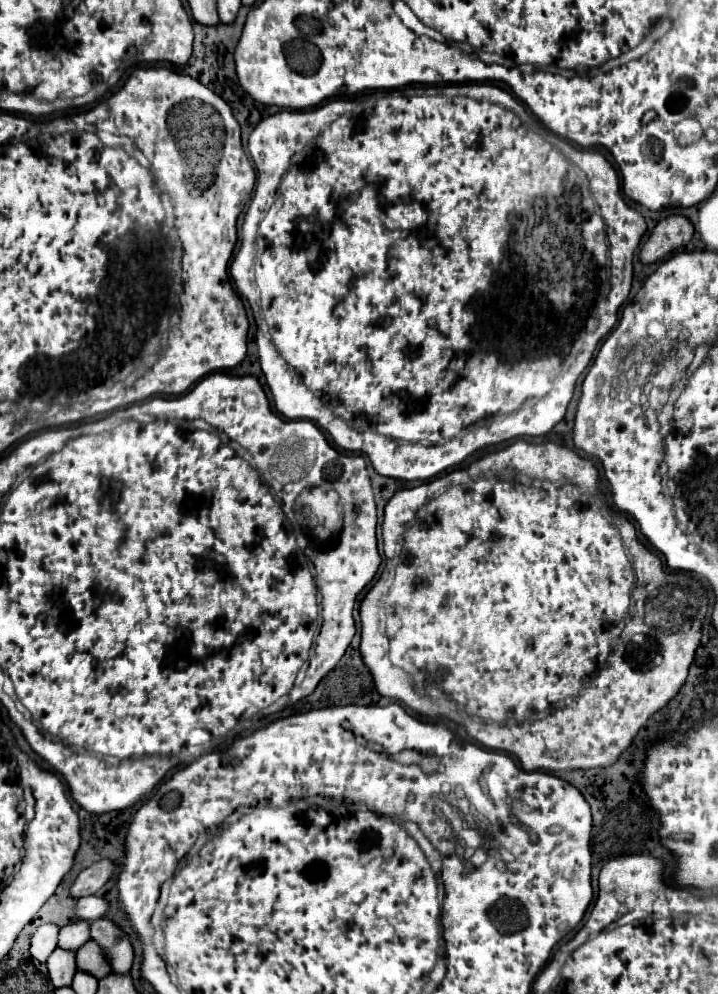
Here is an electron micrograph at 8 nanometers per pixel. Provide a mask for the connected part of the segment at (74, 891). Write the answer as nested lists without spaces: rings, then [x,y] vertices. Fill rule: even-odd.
[[[99,860],[95,864],[91,864],[87,870],[83,870],[75,884],[71,886],[71,896],[75,898],[83,898],[83,896],[91,896],[95,894],[99,888],[103,888],[107,884],[107,880],[113,876],[115,872],[115,864],[111,860]]]

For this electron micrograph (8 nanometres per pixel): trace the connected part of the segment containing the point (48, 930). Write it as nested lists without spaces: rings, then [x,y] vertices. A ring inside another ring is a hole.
[[[57,924],[39,926],[31,938],[31,956],[37,958],[39,962],[45,962],[51,956],[51,952],[57,948],[57,934],[59,934]]]

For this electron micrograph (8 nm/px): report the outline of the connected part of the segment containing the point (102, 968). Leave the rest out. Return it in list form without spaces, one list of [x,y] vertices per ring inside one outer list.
[[[95,940],[85,942],[77,950],[77,968],[83,970],[83,972],[93,974],[95,978],[103,978],[111,972],[109,962],[105,960],[105,952],[101,950],[101,946]]]

